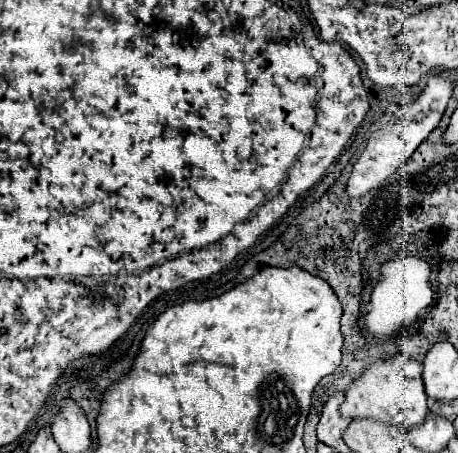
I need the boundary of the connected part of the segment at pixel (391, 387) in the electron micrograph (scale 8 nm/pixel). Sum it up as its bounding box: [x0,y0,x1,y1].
[340,351,428,427]

